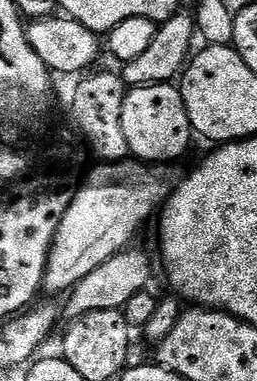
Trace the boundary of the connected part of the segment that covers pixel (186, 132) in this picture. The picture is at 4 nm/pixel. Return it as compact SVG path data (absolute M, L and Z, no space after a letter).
M174 83L131 88L124 99L123 127L130 148L129 156L139 162L174 161L184 156L190 145L192 130L181 88Z

